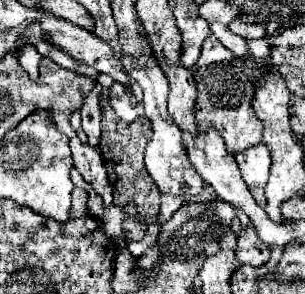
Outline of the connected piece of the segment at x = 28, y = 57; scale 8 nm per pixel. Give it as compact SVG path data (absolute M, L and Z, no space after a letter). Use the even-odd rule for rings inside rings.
M25 46L17 58L19 58L19 64L25 68L25 72L29 74L29 78L35 82L39 78L39 62L41 62L41 54L37 52L37 48Z

